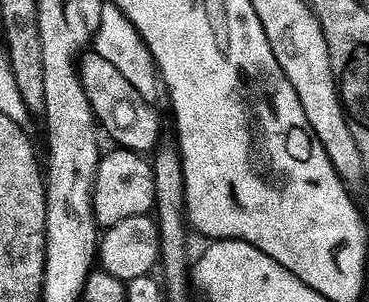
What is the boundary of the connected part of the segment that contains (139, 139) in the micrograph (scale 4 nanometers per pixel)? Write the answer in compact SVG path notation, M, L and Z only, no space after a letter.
M87 52L80 57L78 63L79 79L85 88L85 94L89 96L89 104L95 113L96 123L101 127L102 133L112 138L116 147L136 152L151 152L159 145L159 114L151 107L152 103L125 80L109 60L105 60L100 54Z

